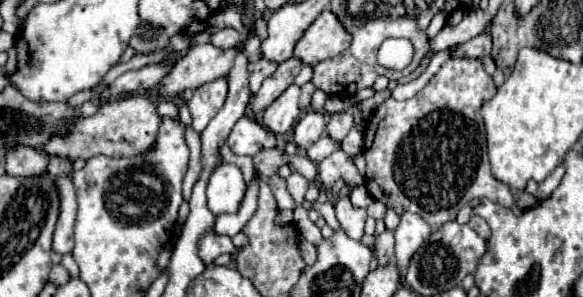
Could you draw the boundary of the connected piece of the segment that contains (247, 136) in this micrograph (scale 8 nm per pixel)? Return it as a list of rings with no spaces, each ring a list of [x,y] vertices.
[[[243,117],[239,119],[239,123],[233,127],[227,145],[231,147],[231,151],[235,155],[257,155],[261,149],[273,149],[277,147],[275,135],[271,131],[267,131],[265,127],[257,125],[255,121]]]

